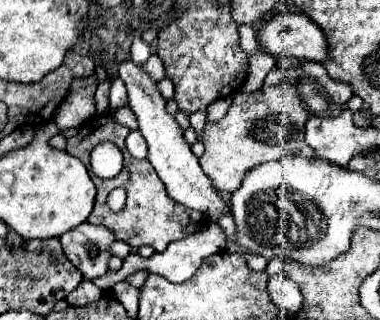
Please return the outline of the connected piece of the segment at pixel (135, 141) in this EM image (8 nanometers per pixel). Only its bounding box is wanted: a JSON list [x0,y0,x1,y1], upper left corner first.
[126,131,146,159]

